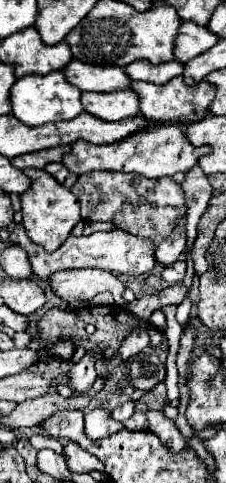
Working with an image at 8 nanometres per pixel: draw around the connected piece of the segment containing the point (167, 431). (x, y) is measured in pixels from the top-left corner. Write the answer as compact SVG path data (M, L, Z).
M147 411L147 421L149 421L149 431L153 431L163 443L167 443L171 453L181 453L185 449L187 443L183 441L183 435L175 427L175 423L167 419L161 411Z

